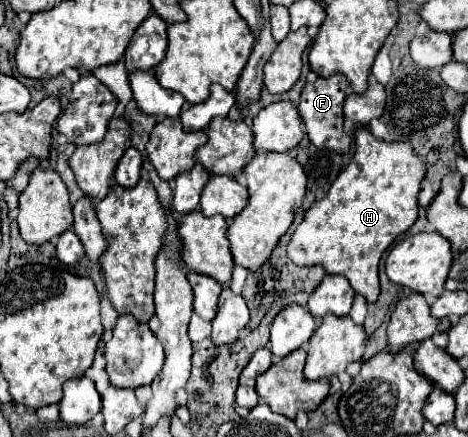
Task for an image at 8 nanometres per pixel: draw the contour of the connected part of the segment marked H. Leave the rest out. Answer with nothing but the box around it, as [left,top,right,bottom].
[287,129,425,317]

